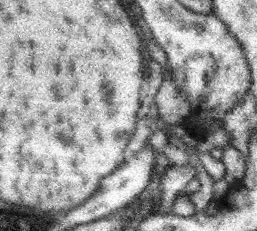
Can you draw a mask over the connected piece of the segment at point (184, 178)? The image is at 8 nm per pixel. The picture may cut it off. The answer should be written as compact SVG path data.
M186 164L185 167L173 166L168 169L162 179L160 179L160 187L162 187L162 204L160 212L171 212L174 201L180 191L186 188L197 177L197 169L194 166Z

